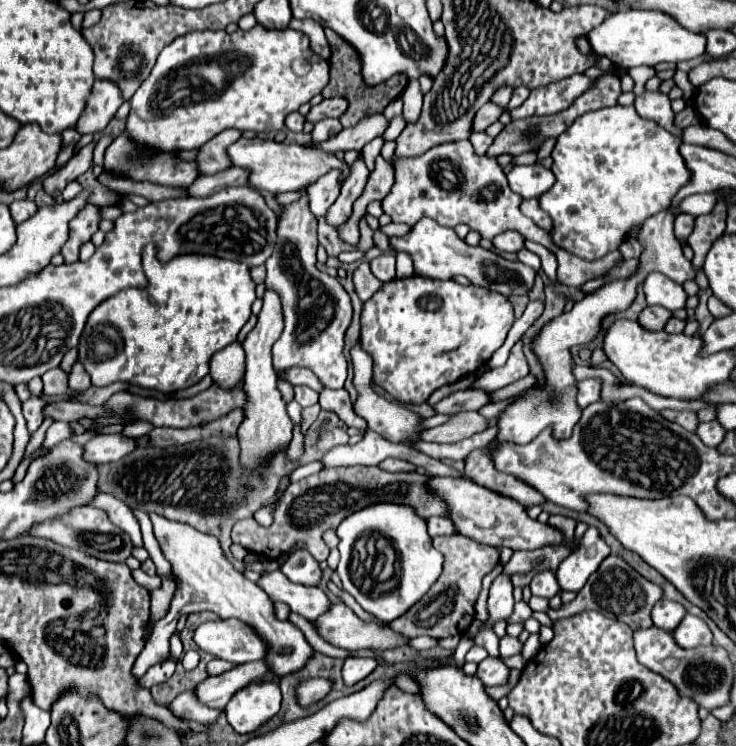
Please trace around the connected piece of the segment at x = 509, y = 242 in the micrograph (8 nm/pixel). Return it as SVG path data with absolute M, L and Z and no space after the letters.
M503 232L493 238L493 246L501 252L519 252L523 248L523 236L519 232Z

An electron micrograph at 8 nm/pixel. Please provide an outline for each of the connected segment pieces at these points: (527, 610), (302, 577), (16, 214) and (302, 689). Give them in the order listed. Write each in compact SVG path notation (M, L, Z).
M521 600L515 603L514 612L512 614L513 621L506 621L508 624L517 623L517 622L524 622L531 617L532 610L529 605L524 601Z
M309 552L291 554L287 562L283 564L283 574L289 580L297 584L305 584L305 586L317 586L317 582L321 580L319 562Z
M15 200L11 206L11 216L15 220L15 224L21 224L23 220L31 218L35 212L37 212L37 204L33 200Z
M307 678L307 680L301 680L295 688L295 696L297 696L297 702L299 706L303 708L309 708L311 704L317 704L321 702L333 688L333 680L327 680L327 678Z

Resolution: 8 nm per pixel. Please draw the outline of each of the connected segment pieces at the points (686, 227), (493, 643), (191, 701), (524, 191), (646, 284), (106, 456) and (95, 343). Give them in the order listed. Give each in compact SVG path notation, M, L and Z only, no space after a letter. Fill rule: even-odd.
M679 214L675 218L675 236L679 240L687 240L689 234L693 232L693 222L695 222L695 216L689 216L689 214Z
M483 628L483 632L479 632L479 636L475 636L475 644L485 646L489 656L499 658L499 636L493 632L493 628Z
M187 690L187 692L181 692L175 696L175 700L171 702L171 710L175 716L179 718L187 718L187 720L197 720L197 722L203 722L203 724L213 724L219 720L221 712L223 710L217 710L217 708L207 708L197 696L195 692Z
M541 164L531 166L515 166L509 174L509 186L523 198L535 198L547 192L555 184L555 176L551 170L543 168Z
M649 272L643 280L643 292L647 296L649 306L663 306L667 310L685 308L687 292L681 284L669 280L661 272Z
M107 434L107 436L95 436L85 444L85 460L103 464L103 462L117 462L123 456L137 450L135 438L123 436L123 434Z
M153 244L143 250L143 270L149 280L147 288L121 290L89 314L79 342L79 360L91 376L91 384L99 388L113 382L127 382L167 394L185 390L209 374L209 360L215 352L237 340L239 330L251 316L255 284L249 276L249 268L241 262L187 254L175 256L171 262L163 264L157 260Z

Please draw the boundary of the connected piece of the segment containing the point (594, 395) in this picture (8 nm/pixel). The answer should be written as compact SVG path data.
M589 378L577 382L577 404L581 410L599 400L601 400L601 380Z

